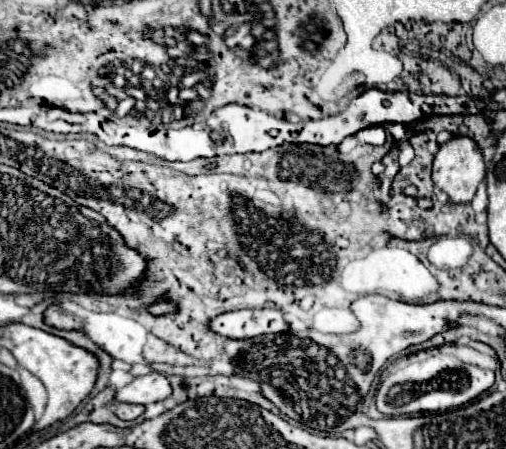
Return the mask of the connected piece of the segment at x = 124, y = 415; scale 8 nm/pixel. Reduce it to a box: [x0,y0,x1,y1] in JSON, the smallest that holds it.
[114,403,144,421]

